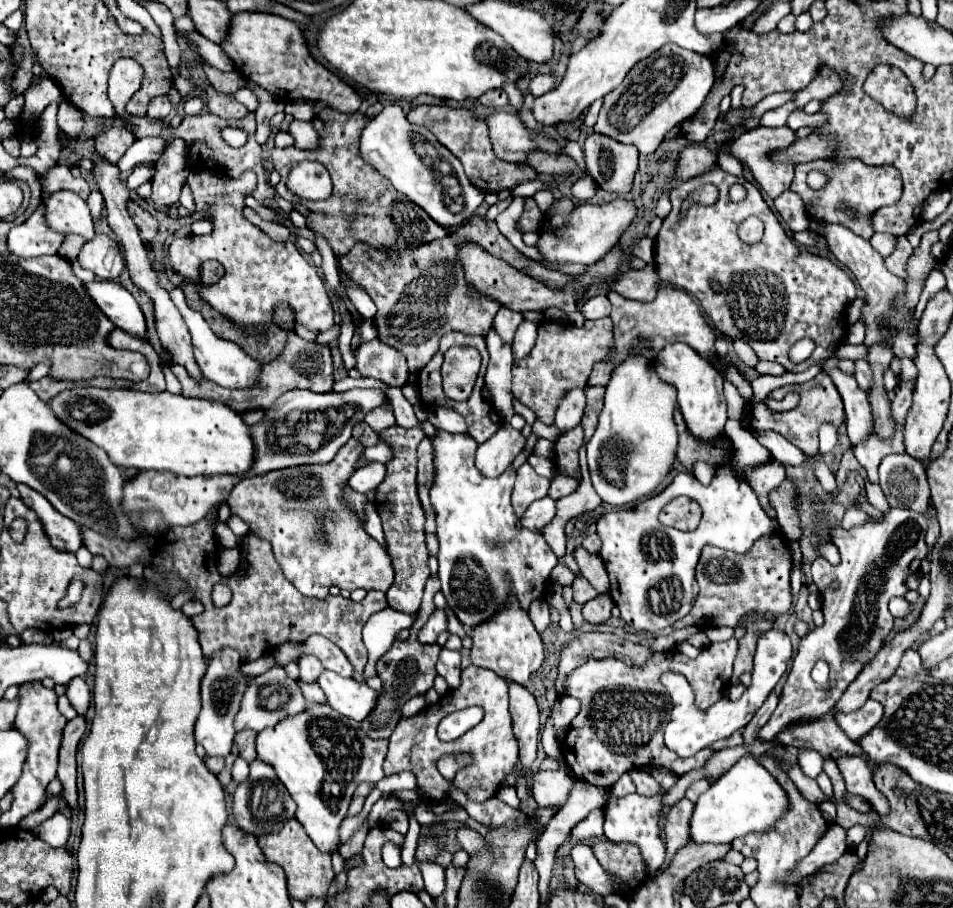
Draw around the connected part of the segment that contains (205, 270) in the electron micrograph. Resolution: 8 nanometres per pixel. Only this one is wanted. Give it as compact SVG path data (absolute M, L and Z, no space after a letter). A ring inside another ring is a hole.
M218 262L202 264L202 284L216 284L224 276L224 268Z

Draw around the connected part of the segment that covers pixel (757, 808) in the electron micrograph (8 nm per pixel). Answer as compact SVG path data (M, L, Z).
M746 754L698 798L690 822L690 836L694 842L728 844L752 832L768 832L782 820L788 806L790 798L786 790L780 788L780 782L756 760L756 756Z

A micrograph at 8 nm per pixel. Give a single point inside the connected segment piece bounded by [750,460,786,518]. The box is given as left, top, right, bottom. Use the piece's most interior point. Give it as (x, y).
(764, 478)

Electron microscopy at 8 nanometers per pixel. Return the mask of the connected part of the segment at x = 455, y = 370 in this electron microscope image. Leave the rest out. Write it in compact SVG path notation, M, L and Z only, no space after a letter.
M478 350L466 352L446 352L442 364L444 392L452 400L466 400L472 394L474 380L480 370Z

